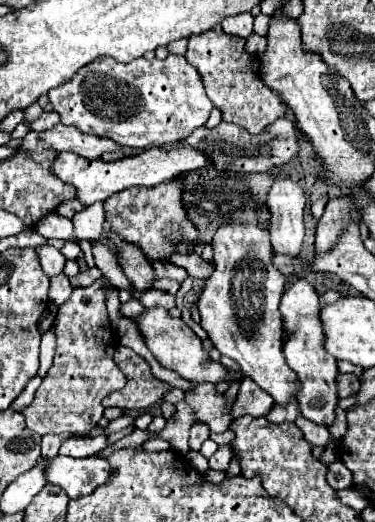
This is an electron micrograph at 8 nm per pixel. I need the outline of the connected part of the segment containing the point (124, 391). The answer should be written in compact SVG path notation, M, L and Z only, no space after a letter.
M117 346L115 362L127 378L127 384L103 398L103 406L119 406L125 410L141 410L159 402L173 386L155 378L145 358L127 346Z

